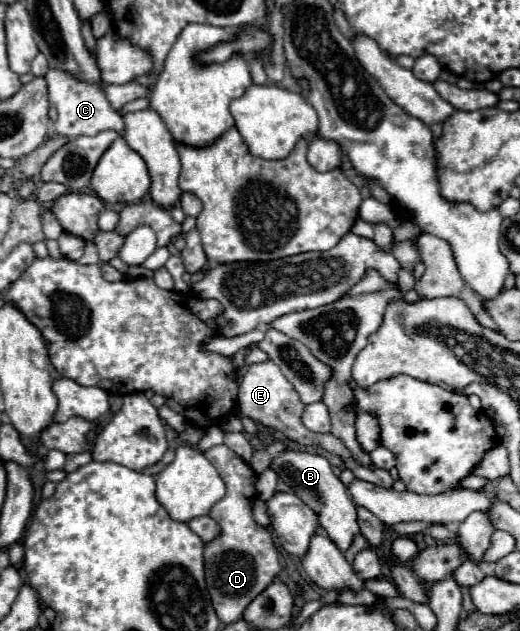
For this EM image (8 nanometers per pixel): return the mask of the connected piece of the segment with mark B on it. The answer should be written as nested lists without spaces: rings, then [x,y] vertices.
[[[287,449],[269,463],[269,469],[273,469],[279,475],[279,479],[285,485],[289,485],[319,515],[319,523],[327,531],[329,539],[333,539],[333,543],[337,543],[337,547],[341,551],[347,551],[355,533],[359,533],[357,509],[355,509],[351,497],[347,495],[345,485],[335,477],[329,461],[315,453]]]

